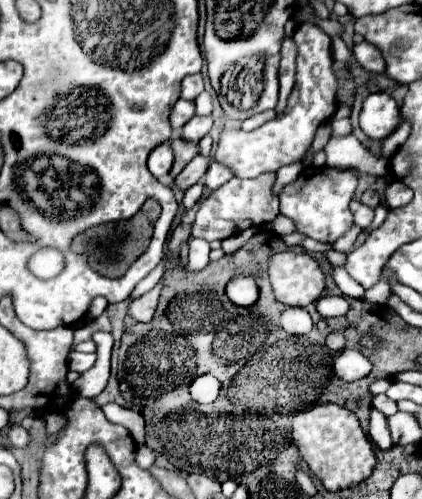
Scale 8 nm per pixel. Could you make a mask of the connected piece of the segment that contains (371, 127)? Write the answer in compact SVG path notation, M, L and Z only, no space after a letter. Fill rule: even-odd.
M386 92L370 94L360 110L360 128L372 140L384 140L402 124L396 100Z

